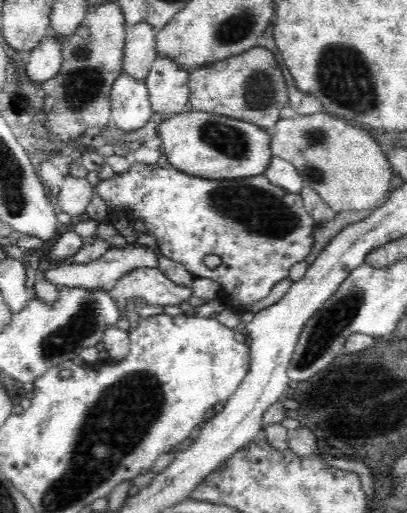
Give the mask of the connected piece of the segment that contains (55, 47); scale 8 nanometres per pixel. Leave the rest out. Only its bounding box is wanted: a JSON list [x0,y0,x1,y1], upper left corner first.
[26,36,62,84]

